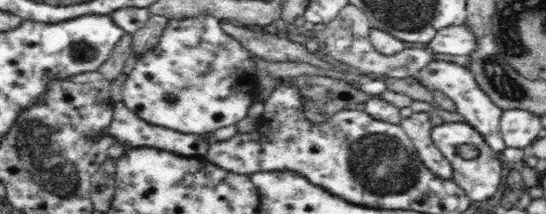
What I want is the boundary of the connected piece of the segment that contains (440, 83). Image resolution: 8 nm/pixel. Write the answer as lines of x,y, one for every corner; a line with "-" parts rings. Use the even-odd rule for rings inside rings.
432,59
417,73
417,81
427,89
435,92
443,92
453,100
455,111
476,129
482,139
494,152
503,151
506,148
502,130
500,129
500,117
503,109
495,105
491,98
479,87
473,74
467,66
461,66
454,62

